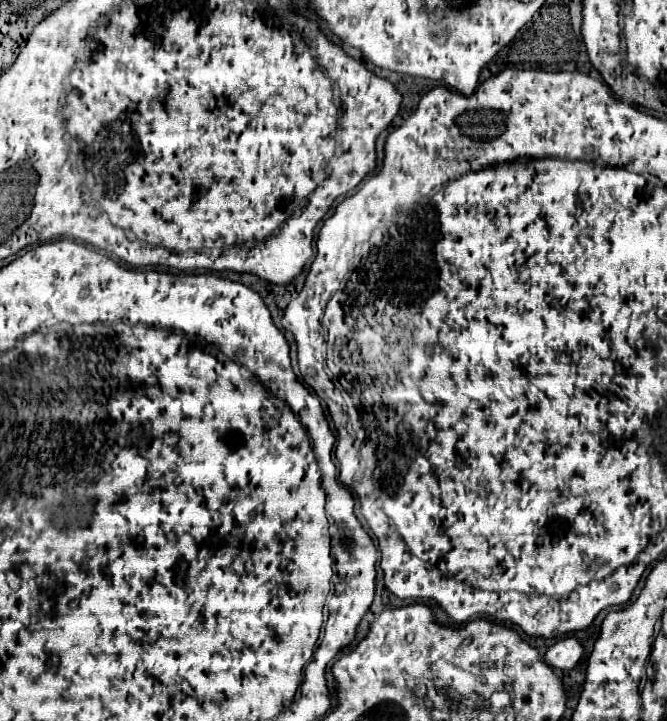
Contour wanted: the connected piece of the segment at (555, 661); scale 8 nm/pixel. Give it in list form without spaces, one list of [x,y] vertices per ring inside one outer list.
[[[565,638],[547,648],[547,664],[557,670],[571,670],[583,656],[583,648],[575,638]]]

